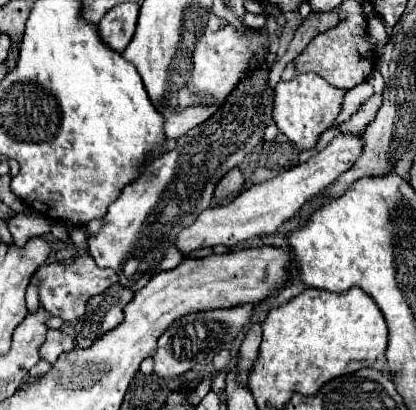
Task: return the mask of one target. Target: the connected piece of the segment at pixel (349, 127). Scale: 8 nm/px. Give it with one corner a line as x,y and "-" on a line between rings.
374,93
368,101
362,103
362,107
348,121
340,123
340,129
344,129
346,133
358,133
364,127
368,127
368,123
372,121
372,117
376,117
376,111
380,109
380,101
382,101
382,95

